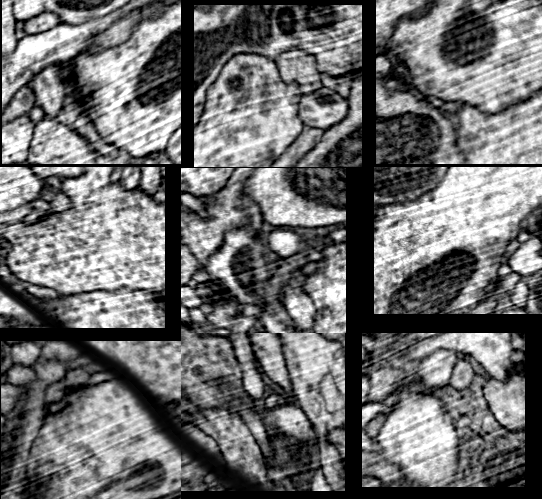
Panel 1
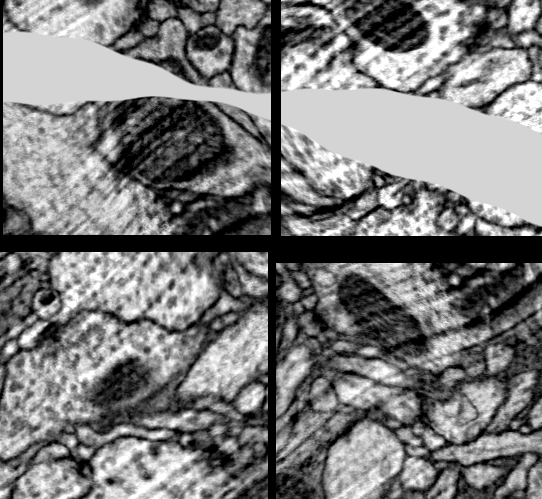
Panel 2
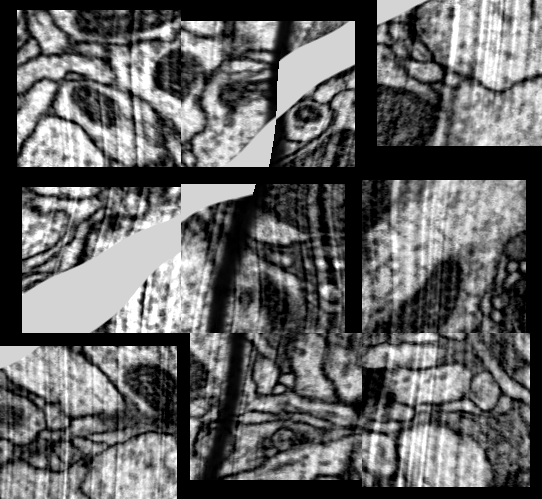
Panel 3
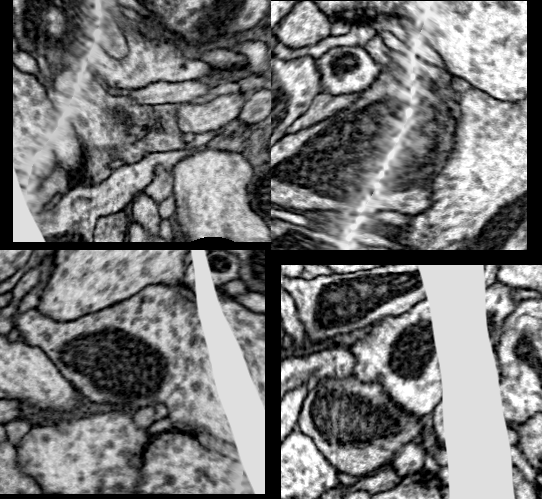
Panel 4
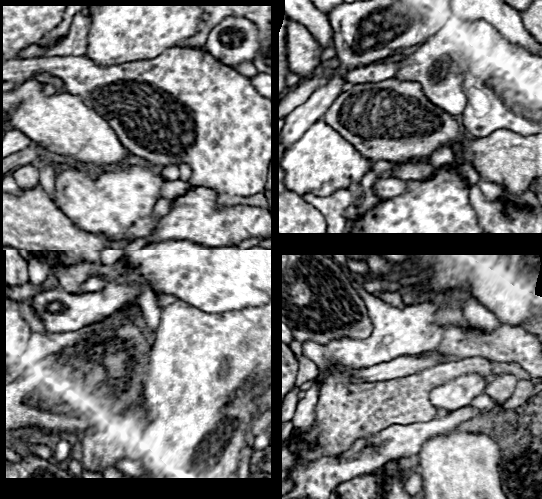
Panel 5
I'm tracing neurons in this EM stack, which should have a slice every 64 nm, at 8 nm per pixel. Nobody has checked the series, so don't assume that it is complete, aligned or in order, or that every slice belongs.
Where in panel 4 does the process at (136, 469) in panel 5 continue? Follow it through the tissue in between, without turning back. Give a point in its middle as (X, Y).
(393, 219)

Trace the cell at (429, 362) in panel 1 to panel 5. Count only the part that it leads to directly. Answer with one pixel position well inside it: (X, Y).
(459, 393)

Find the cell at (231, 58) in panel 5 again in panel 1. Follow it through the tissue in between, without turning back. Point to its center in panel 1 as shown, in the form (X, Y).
(187, 296)

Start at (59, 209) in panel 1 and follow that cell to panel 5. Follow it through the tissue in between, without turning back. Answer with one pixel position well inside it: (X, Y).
(386, 188)

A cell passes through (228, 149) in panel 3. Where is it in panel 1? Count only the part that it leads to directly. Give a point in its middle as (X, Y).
(249, 116)

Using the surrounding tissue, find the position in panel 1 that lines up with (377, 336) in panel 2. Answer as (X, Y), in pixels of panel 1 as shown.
(440, 305)

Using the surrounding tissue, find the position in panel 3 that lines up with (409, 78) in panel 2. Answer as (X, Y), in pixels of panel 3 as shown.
(180, 128)

